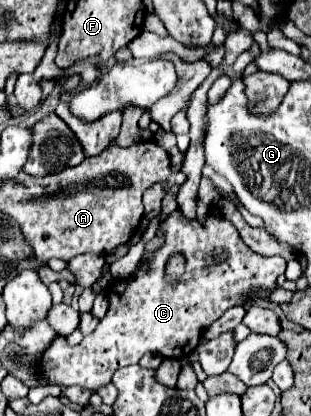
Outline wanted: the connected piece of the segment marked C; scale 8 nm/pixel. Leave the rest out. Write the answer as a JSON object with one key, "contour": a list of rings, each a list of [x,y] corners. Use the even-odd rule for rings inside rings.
{"contour":[[[174,210],[170,216],[166,216],[160,224],[160,230],[164,234],[164,244],[146,254],[148,268],[144,268],[144,260],[138,262],[138,268],[122,282],[116,282],[108,286],[106,296],[110,302],[110,308],[106,316],[100,320],[96,330],[90,336],[84,336],[84,340],[76,346],[68,346],[64,336],[56,336],[52,346],[44,352],[40,360],[40,372],[48,376],[50,384],[60,384],[60,386],[82,386],[88,390],[98,390],[106,384],[110,384],[112,374],[118,368],[138,364],[138,360],[146,352],[158,352],[164,358],[180,358],[188,356],[196,346],[202,336],[202,330],[206,330],[216,318],[224,314],[224,310],[232,306],[244,306],[254,292],[260,288],[264,292],[274,290],[276,278],[284,274],[286,270],[286,260],[278,256],[260,256],[252,252],[242,240],[240,234],[236,232],[234,224],[228,222],[222,214],[208,212],[204,222],[198,222],[198,218],[190,220],[186,218],[180,210]],[[182,252],[188,258],[188,268],[184,276],[178,282],[166,282],[164,280],[164,264],[170,254]]]}

